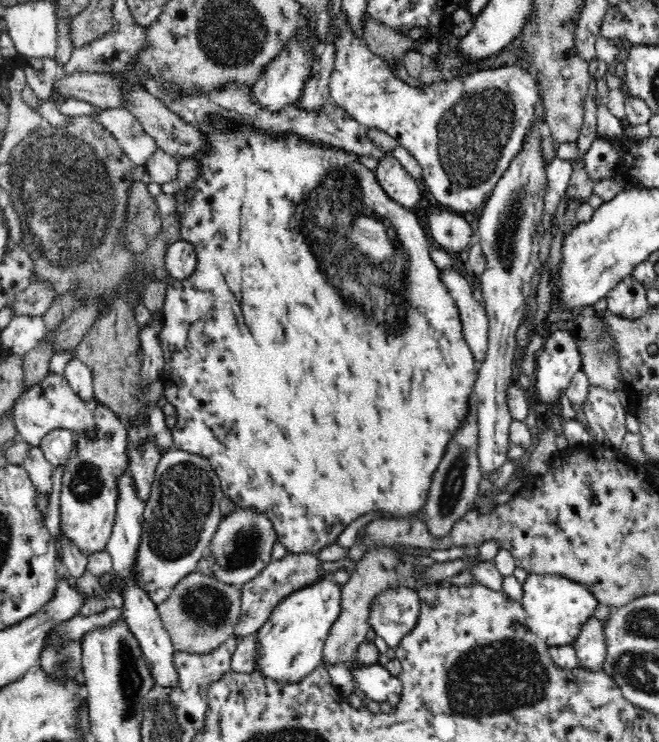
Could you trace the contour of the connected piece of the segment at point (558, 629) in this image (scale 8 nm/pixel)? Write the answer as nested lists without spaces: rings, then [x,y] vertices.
[[[528,574],[522,586],[522,606],[526,610],[528,628],[534,636],[544,640],[546,646],[572,644],[574,638],[578,638],[584,620],[594,616],[594,608],[600,604],[584,584],[560,574]]]

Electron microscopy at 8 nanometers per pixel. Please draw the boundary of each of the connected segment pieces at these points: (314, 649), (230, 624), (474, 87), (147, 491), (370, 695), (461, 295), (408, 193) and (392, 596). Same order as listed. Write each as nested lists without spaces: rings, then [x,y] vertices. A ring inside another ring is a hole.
[[[320,572],[318,580],[312,584],[292,592],[286,600],[282,600],[270,620],[260,628],[260,660],[258,670],[266,676],[272,676],[280,684],[292,684],[302,680],[314,668],[324,666],[324,646],[332,632],[332,626],[344,612],[342,608],[342,588],[328,580],[324,572]]]
[[[200,572],[184,576],[172,590],[172,594],[158,604],[160,616],[164,620],[164,628],[168,630],[176,652],[186,654],[212,654],[218,650],[228,638],[232,638],[236,624],[242,614],[240,588],[234,584],[226,584],[216,580],[214,576],[206,576]]]
[[[346,18],[340,28],[340,38],[336,40],[336,68],[330,78],[330,96],[362,126],[384,130],[396,138],[400,146],[404,146],[422,166],[424,182],[434,198],[452,212],[466,216],[484,204],[504,170],[510,166],[510,160],[520,152],[524,134],[534,126],[534,120],[542,114],[542,110],[546,110],[546,106],[542,106],[544,98],[540,98],[540,84],[532,74],[528,74],[526,66],[518,62],[496,70],[480,70],[458,80],[450,78],[448,82],[412,88],[396,78],[384,60],[350,32]]]
[[[154,438],[142,448],[130,448],[130,474],[134,478],[136,496],[146,506],[152,494],[152,484],[156,482],[156,468],[160,464],[160,450],[154,446]]]
[[[350,660],[344,666],[350,670],[354,684],[358,686],[360,692],[366,694],[368,700],[374,700],[378,704],[398,706],[398,702],[402,698],[404,684],[386,666],[382,666],[382,662],[358,664],[356,660]]]
[[[442,268],[440,282],[446,286],[446,290],[454,298],[456,306],[460,308],[464,336],[476,356],[476,362],[482,364],[488,354],[488,328],[490,328],[490,320],[488,320],[488,312],[486,312],[484,304],[474,300],[474,296],[472,296],[474,288],[468,284],[468,280],[464,278],[462,272],[458,274],[452,268]]]
[[[386,154],[382,162],[378,162],[376,178],[392,200],[400,202],[408,210],[416,210],[420,202],[420,188],[392,154]]]
[[[396,588],[382,592],[374,602],[370,626],[376,636],[382,636],[388,646],[400,648],[402,640],[412,634],[420,620],[420,592]]]

